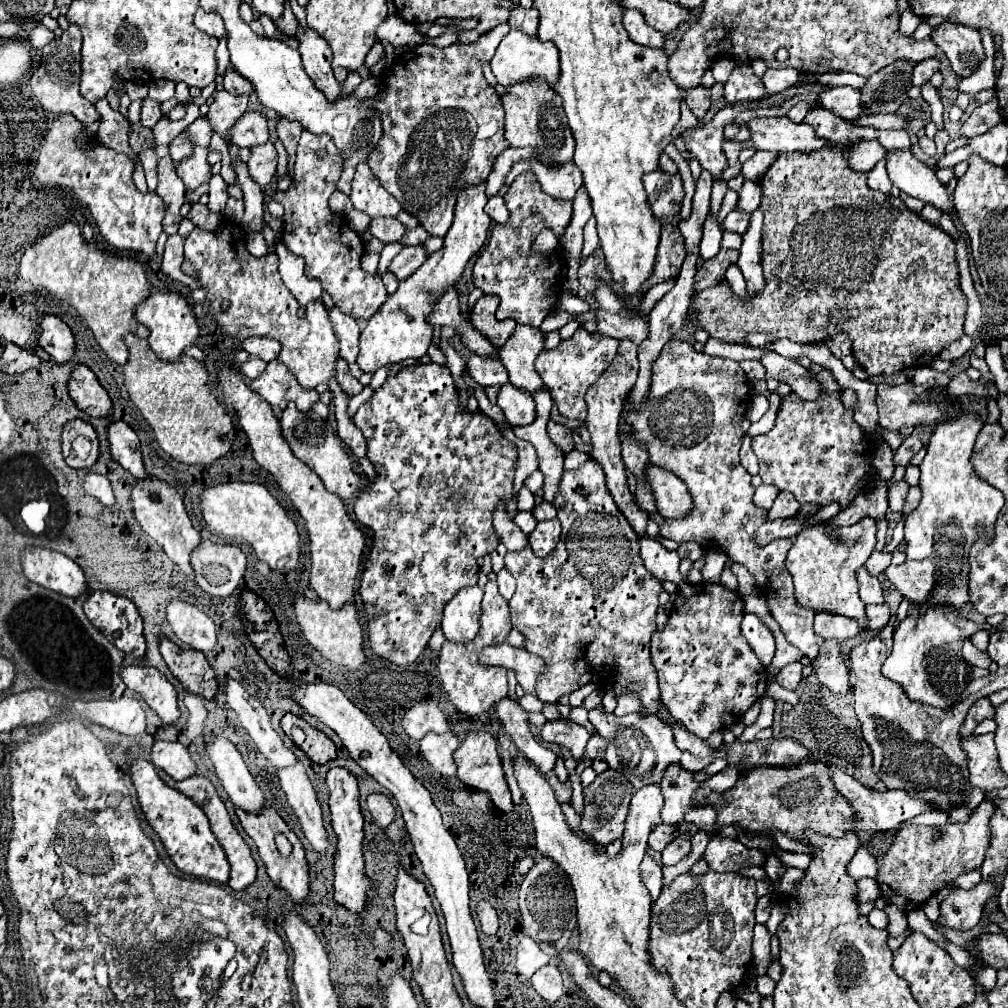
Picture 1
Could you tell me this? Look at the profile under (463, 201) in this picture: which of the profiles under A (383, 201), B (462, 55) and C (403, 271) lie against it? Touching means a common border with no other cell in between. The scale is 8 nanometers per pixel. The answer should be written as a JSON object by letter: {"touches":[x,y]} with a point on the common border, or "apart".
{"A":"apart","B":{"touches":[455,203]},"C":{"touches":[414,270]}}

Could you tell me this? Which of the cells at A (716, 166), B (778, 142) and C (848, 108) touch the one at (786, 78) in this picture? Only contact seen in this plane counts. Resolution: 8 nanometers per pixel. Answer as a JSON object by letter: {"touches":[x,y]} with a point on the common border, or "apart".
{"A":{"touches":[788,87]},"B":"apart","C":"apart"}

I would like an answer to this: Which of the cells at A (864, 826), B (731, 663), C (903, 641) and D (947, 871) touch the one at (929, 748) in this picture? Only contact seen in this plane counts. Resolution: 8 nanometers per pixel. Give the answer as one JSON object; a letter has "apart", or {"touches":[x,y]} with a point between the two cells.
{"A":{"touches":[914,796]},"B":"apart","C":{"touches":[901,686]},"D":{"touches":[968,816]}}

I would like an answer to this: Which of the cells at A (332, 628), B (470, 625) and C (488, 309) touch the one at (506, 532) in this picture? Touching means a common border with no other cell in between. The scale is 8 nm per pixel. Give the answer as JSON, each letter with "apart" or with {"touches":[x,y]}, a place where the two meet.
{"A":"apart","B":"apart","C":"apart"}

